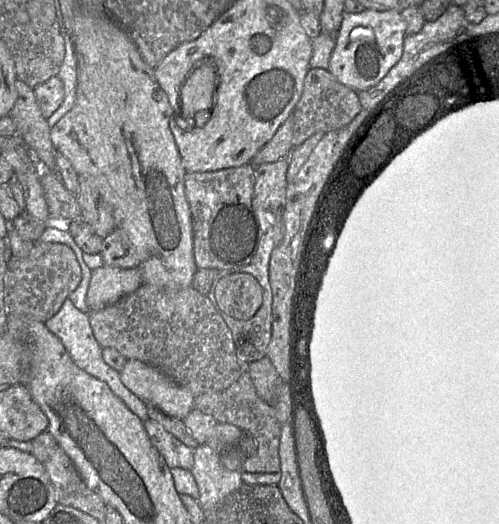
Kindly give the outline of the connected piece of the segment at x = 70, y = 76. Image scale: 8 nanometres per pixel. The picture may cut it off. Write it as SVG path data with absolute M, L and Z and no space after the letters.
M70 40L64 42L65 54L58 77L63 83L64 98L58 109L47 119L50 130L73 107L76 95L76 56Z

